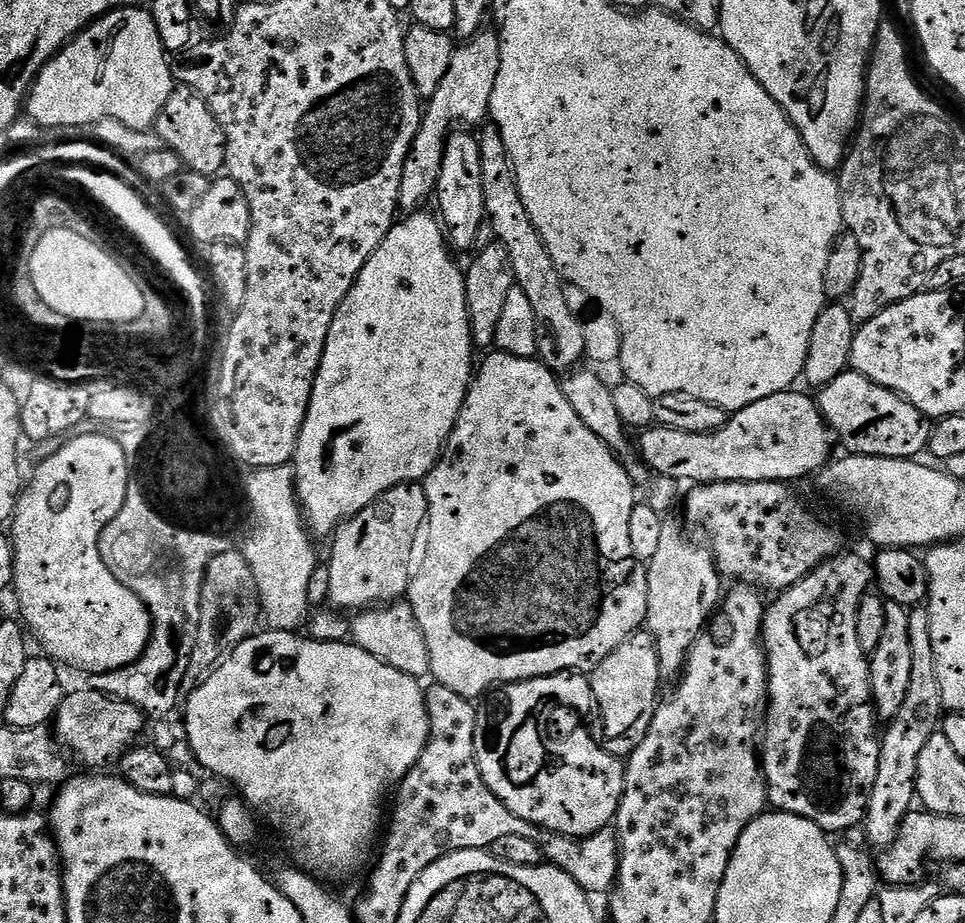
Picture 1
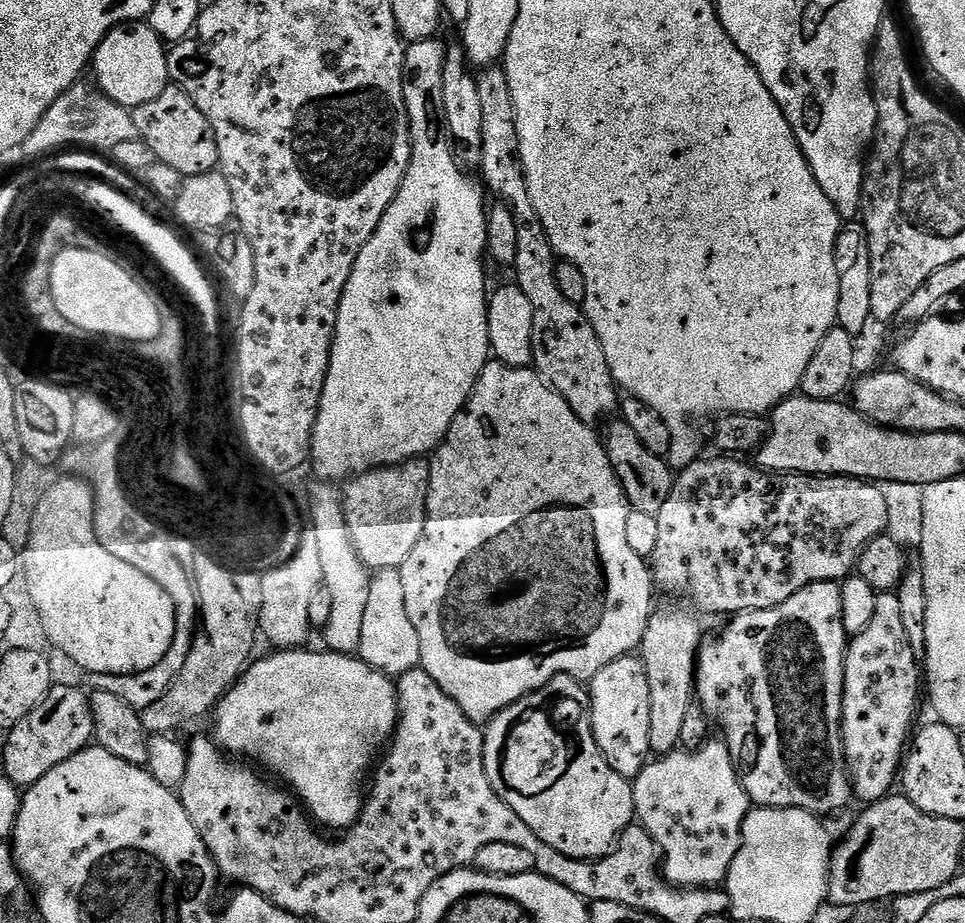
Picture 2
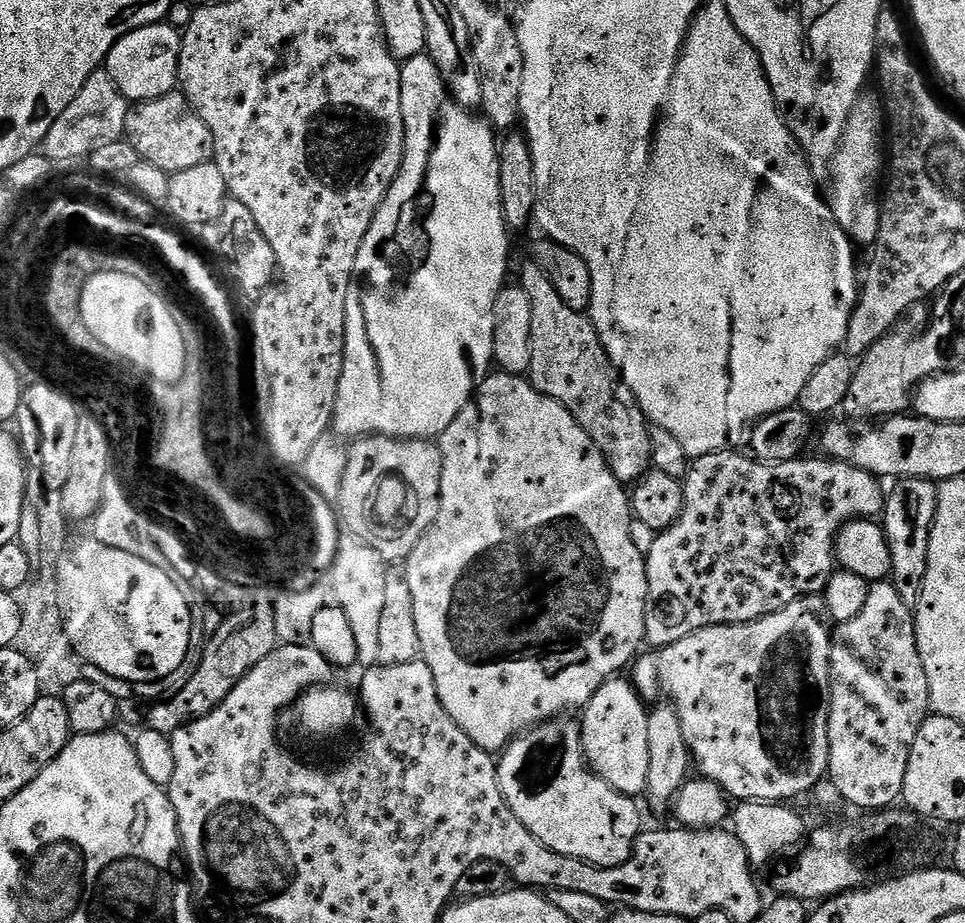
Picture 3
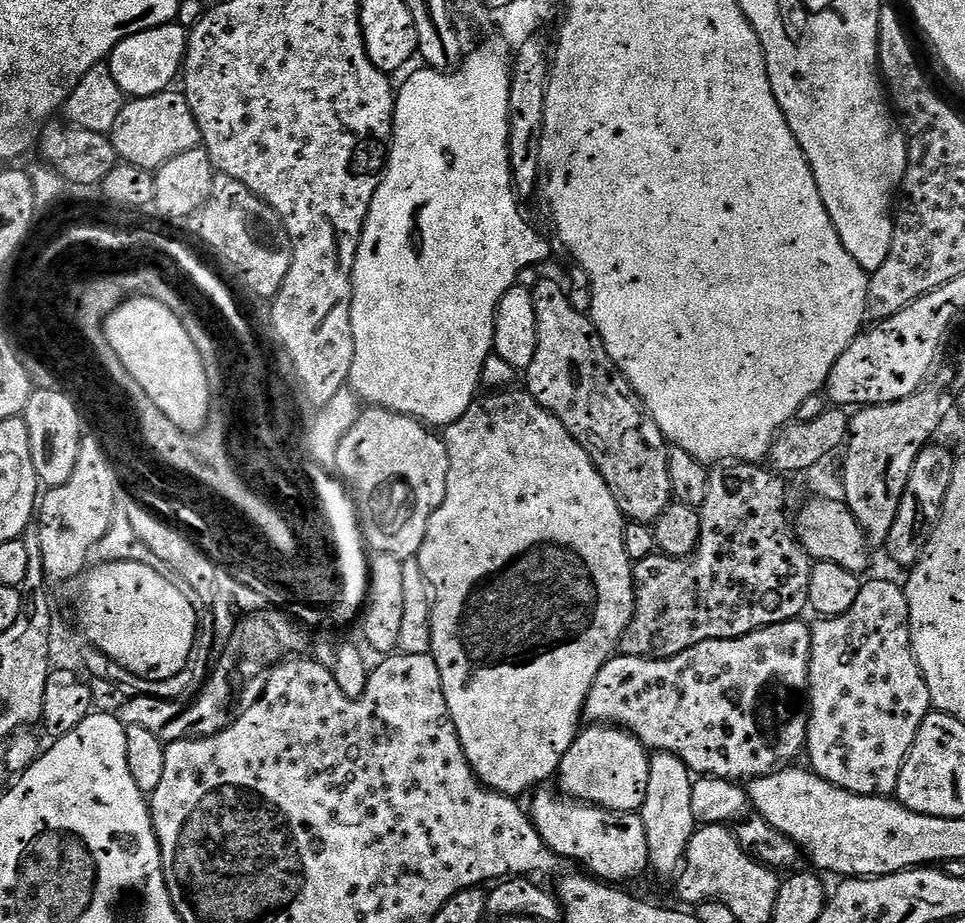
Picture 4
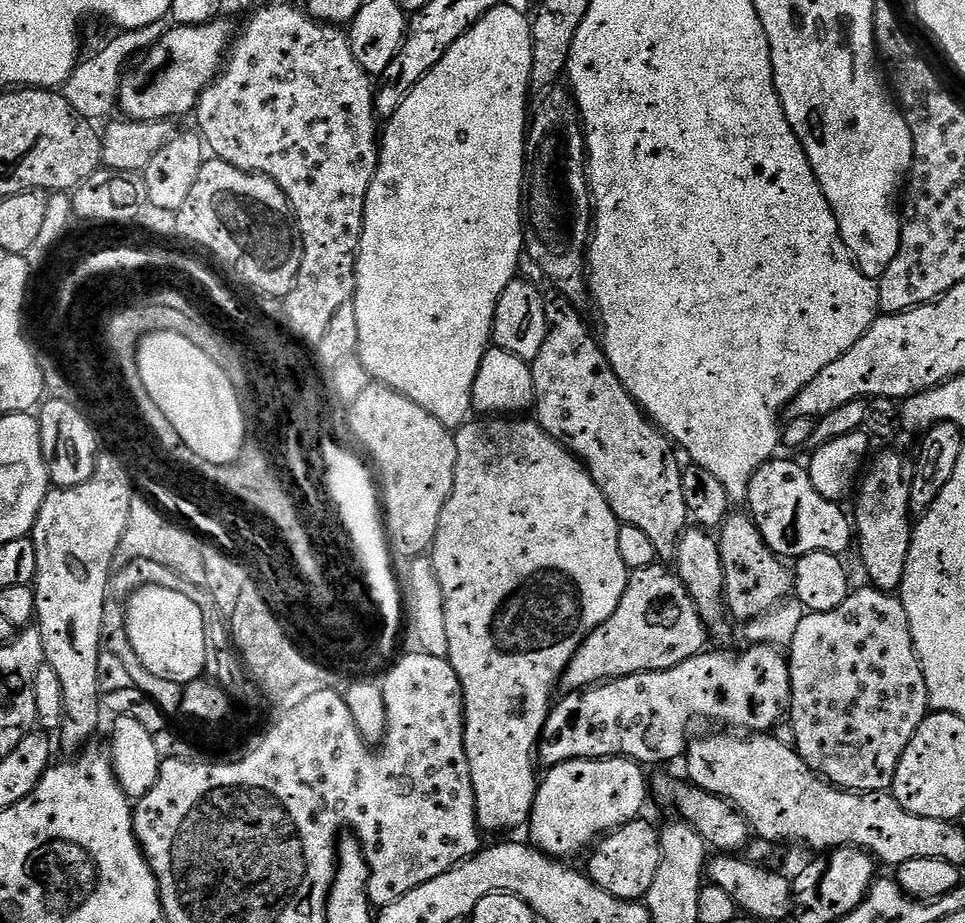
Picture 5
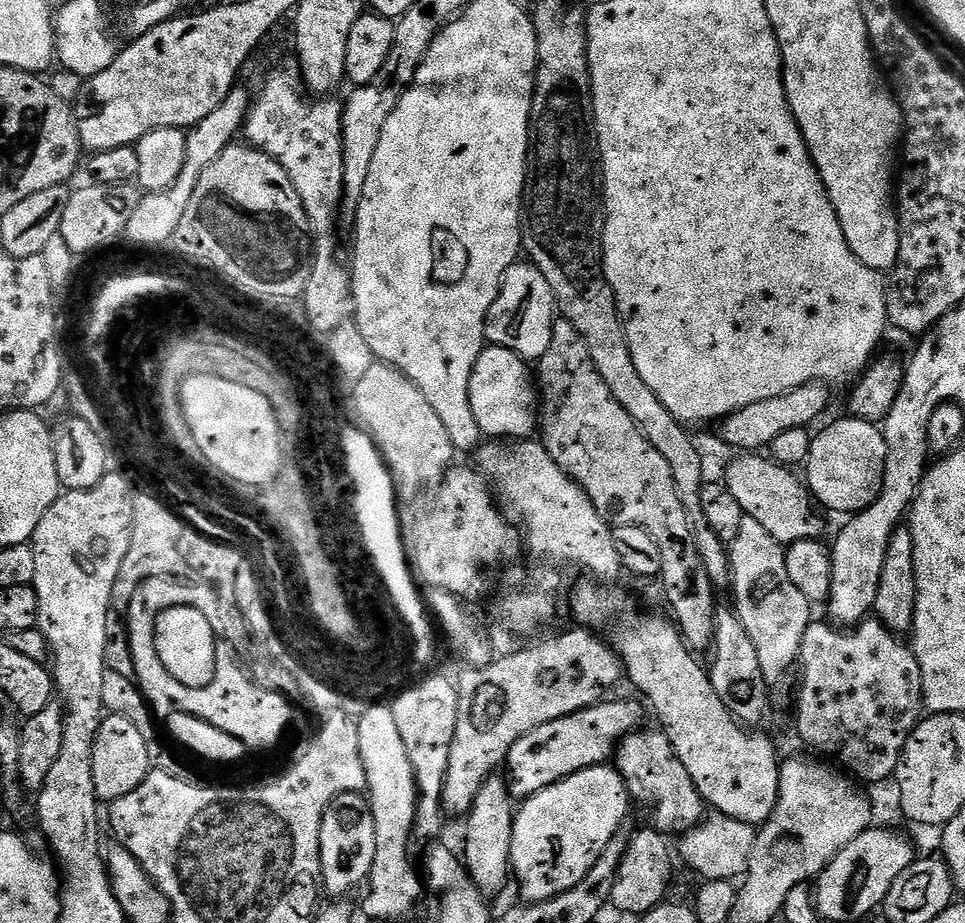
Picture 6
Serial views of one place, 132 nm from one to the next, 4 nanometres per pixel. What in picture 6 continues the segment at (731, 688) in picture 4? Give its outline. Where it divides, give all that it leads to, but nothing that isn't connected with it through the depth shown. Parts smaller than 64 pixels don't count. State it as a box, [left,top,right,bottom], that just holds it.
[506,699,645,797]

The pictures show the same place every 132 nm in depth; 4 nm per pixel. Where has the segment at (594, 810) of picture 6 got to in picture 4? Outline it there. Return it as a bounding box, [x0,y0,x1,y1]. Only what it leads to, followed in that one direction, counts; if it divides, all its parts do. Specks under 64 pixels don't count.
[558,723,650,813]

